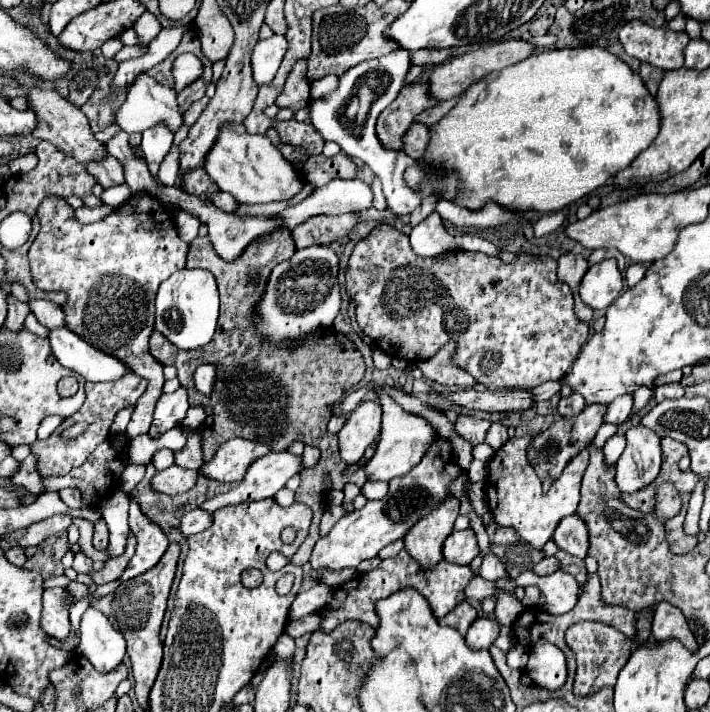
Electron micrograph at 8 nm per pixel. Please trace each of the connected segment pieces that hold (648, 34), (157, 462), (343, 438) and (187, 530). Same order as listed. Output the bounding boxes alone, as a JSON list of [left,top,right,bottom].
[[620,21,688,71],[152,449,174,471],[338,401,382,463],[180,509,212,537]]

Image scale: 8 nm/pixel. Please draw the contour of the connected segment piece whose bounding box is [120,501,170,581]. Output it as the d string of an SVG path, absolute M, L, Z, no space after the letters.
M130 501L130 529L138 539L138 549L132 561L128 563L124 575L120 577L122 581L152 569L160 561L160 557L164 555L170 543L164 531L160 529L160 525L156 525L154 521L148 521L148 517L140 513L140 505L136 505L136 501Z

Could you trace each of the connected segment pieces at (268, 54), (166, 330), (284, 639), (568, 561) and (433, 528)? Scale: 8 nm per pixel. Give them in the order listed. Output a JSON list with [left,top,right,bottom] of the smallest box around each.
[[252,35,288,85],[156,269,218,349],[270,631,294,659],[556,549,588,587],[404,497,460,569]]

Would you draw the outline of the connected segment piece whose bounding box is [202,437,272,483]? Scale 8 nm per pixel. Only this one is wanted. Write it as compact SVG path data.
M230 439L220 445L214 459L210 463L202 465L202 473L218 479L218 481L242 481L244 473L248 471L248 465L252 461L272 453L272 447L268 443L260 441L248 441L248 439Z

